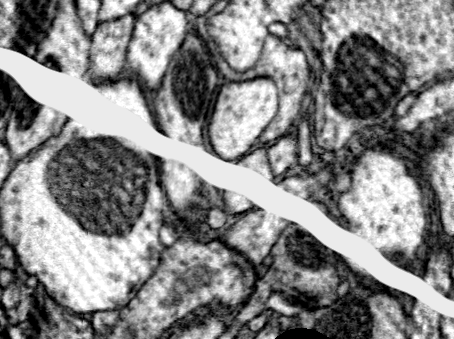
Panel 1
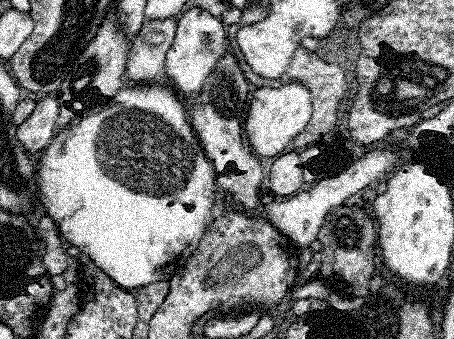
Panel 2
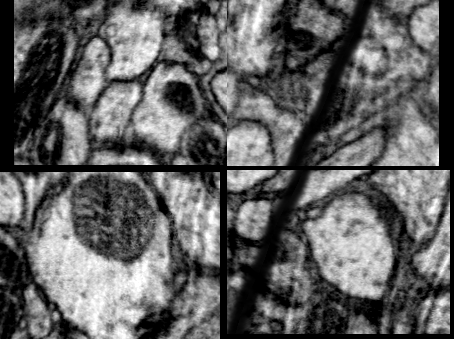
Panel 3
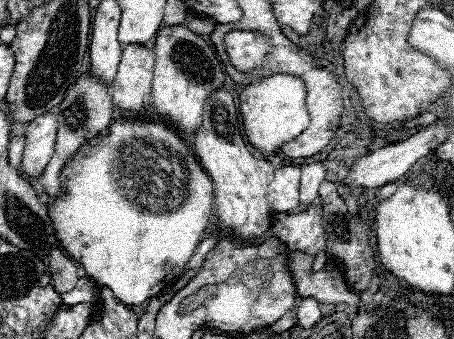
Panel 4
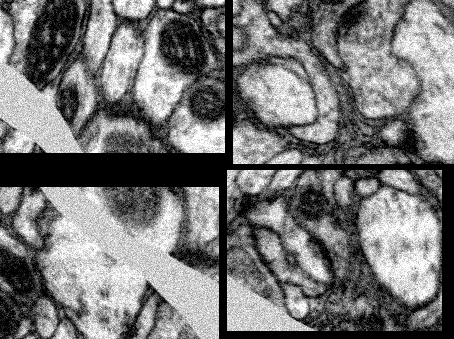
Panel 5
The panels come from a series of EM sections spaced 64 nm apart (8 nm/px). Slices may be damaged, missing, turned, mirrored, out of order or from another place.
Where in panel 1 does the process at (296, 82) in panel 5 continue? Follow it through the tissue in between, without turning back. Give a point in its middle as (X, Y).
(240, 115)

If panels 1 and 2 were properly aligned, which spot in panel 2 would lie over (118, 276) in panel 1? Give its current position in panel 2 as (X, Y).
(167, 243)

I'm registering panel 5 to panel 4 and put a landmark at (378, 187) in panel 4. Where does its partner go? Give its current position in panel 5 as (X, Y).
(356, 178)

